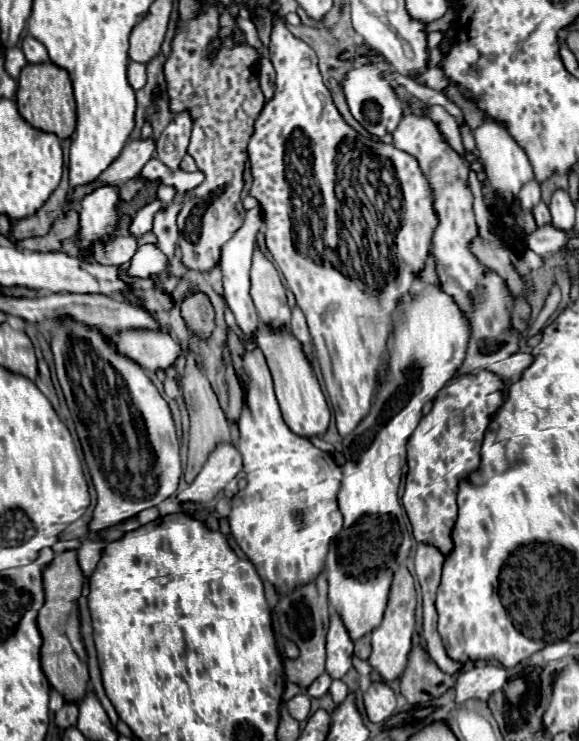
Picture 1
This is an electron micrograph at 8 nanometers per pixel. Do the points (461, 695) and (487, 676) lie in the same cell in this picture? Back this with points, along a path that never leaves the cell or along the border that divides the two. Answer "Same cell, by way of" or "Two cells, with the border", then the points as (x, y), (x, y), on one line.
Same cell, by way of (469, 690)

